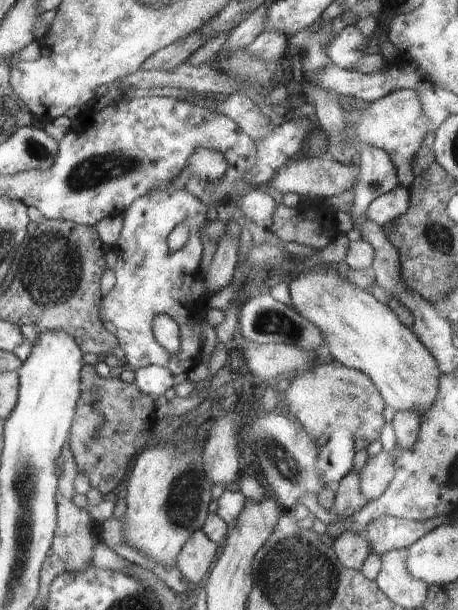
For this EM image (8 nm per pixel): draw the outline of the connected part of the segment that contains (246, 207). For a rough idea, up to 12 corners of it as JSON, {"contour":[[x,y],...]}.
{"contour":[[255,186],[239,208],[251,222],[267,228],[278,205],[269,187]]}

